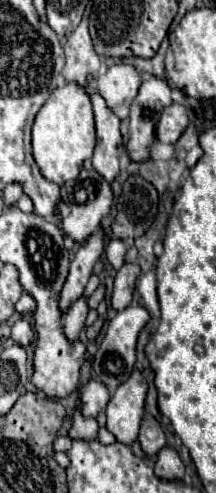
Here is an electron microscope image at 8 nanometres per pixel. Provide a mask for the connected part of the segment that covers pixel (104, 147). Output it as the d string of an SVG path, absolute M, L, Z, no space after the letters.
M91 77L87 81L87 95L93 103L95 113L95 129L97 129L97 145L93 153L93 167L107 181L113 181L119 175L119 149L123 149L123 139L119 131L119 117L105 105L105 99L91 85Z

